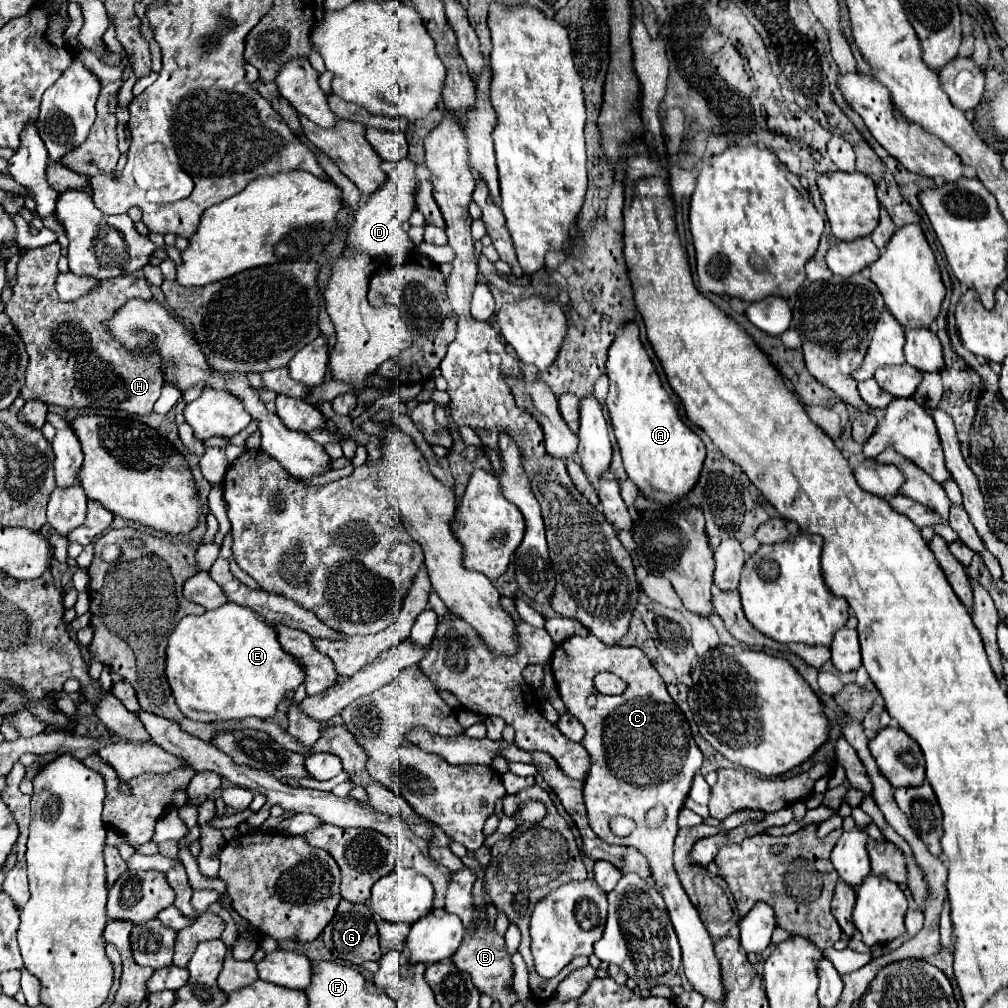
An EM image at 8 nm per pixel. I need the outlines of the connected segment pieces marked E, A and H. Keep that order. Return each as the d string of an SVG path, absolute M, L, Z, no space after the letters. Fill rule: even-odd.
M226 602L224 606L216 608L216 610L208 610L202 616L184 616L176 628L172 630L172 634L168 636L168 646L166 646L166 680L170 684L172 696L176 700L176 706L190 718L190 720L200 720L200 722L218 722L218 720L238 720L238 718L248 718L248 716L256 716L256 718L272 718L276 714L276 706L284 700L286 692L296 690L300 684L304 684L304 674L300 674L300 666L296 666L296 662L292 662L288 658L288 654L284 654L284 650L280 650L280 644L276 642L276 632L272 630L272 626L268 626L264 622L264 618L260 618L254 610L248 610L246 606L234 604L234 602Z
M624 326L624 334L612 342L606 376L610 380L606 406L628 478L656 504L668 506L678 502L696 486L706 448L704 442L678 418L670 396L660 384L654 364L640 344L636 326Z
M48 244L42 248L28 248L24 256L18 262L18 282L14 286L12 298L6 302L4 312L10 316L14 328L20 332L26 352L30 356L28 368L26 368L26 382L22 386L22 396L24 400L42 400L46 404L56 404L64 408L114 408L114 410L124 410L128 414L150 414L154 402L160 398L160 390L164 384L164 378L160 370L152 368L152 354L146 356L136 356L128 354L116 342L108 330L104 330L104 318L124 298L150 298L150 286L144 278L136 278L132 274L120 276L120 278L108 278L99 281L96 290L85 295L74 302L62 302L56 294L56 264L60 258L60 244Z

